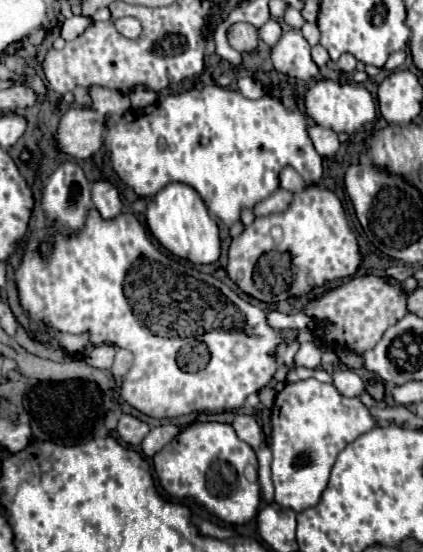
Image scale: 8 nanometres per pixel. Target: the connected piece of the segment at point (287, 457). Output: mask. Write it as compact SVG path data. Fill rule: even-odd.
M315 378L285 384L275 398L271 422L271 480L275 486L275 502L295 512L319 504L337 454L357 436L377 426L377 418L371 416L361 398L345 398L333 384Z

